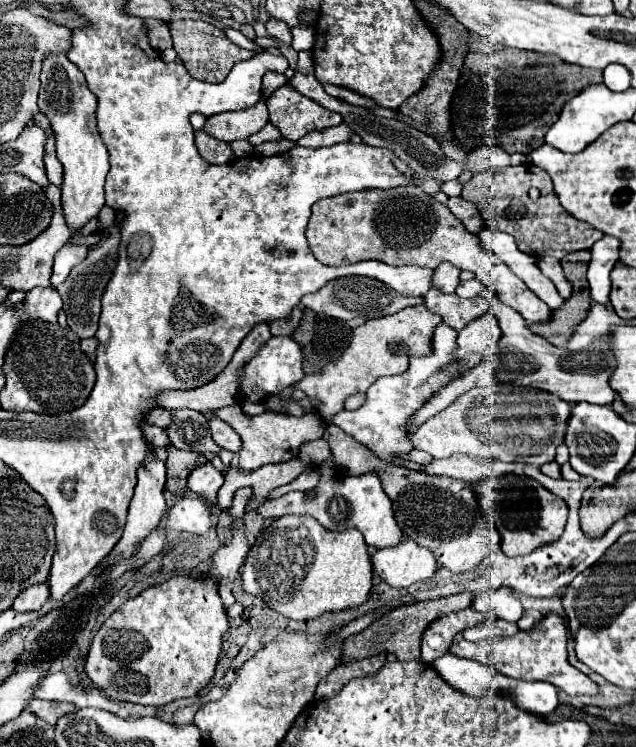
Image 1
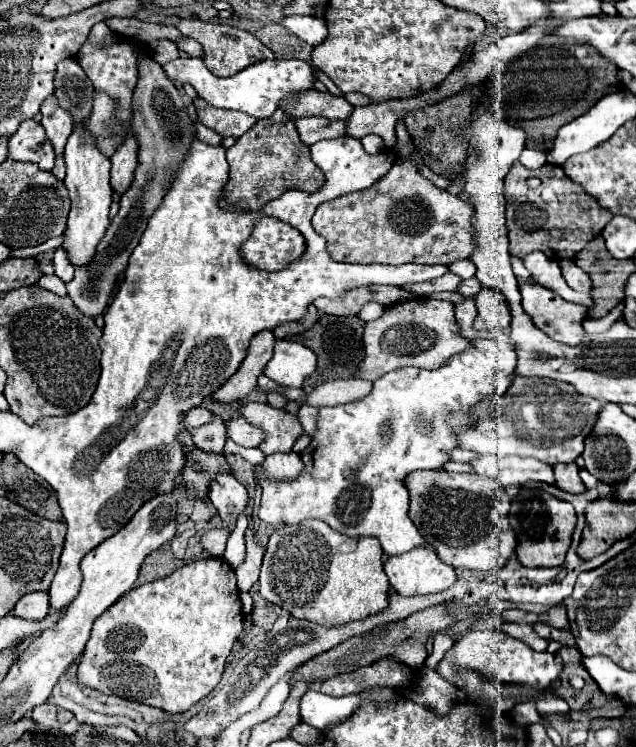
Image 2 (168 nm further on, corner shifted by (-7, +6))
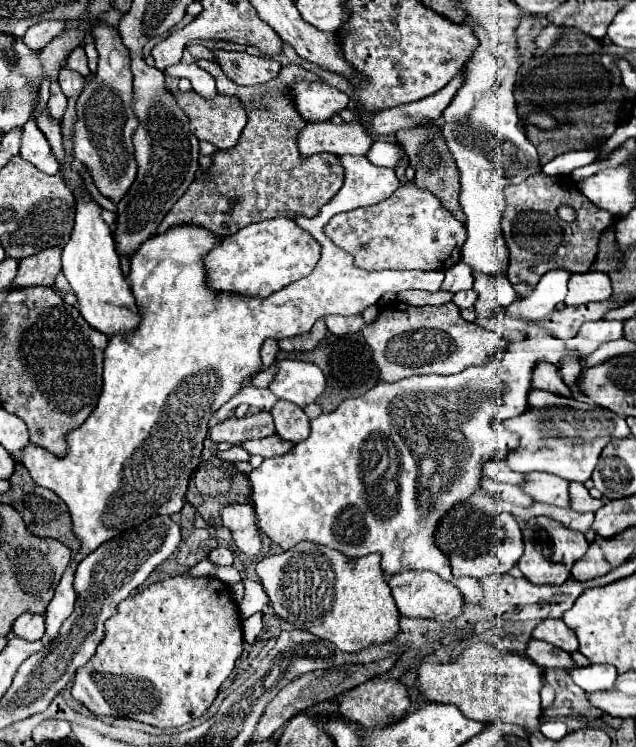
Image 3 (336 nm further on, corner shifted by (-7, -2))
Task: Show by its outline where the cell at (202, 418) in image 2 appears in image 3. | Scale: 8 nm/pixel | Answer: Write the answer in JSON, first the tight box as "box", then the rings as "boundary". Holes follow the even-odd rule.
{"box":[210,411,274,445],"boundary":[[[262,411],[256,415],[246,415],[242,419],[232,417],[232,419],[226,419],[218,425],[214,425],[210,429],[210,439],[214,443],[228,441],[232,445],[240,445],[248,439],[262,439],[272,433],[274,433],[272,415],[268,411]]]}

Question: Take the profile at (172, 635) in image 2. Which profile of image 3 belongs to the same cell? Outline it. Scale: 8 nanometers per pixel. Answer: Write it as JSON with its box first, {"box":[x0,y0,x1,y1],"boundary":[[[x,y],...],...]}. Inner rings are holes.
{"box":[72,575,244,729],"boundary":[[[178,575],[178,577],[172,577],[172,579],[164,579],[164,581],[148,585],[144,591],[140,591],[134,597],[130,597],[130,599],[120,603],[118,613],[106,621],[106,635],[104,635],[102,643],[98,645],[94,657],[76,671],[74,685],[72,685],[72,697],[78,699],[94,715],[126,717],[126,719],[142,721],[142,723],[148,723],[148,725],[154,725],[154,727],[162,727],[162,729],[164,727],[180,727],[180,725],[186,725],[186,723],[198,719],[198,717],[202,717],[206,713],[206,709],[212,705],[220,685],[228,679],[228,675],[234,669],[236,659],[242,653],[242,643],[244,641],[242,641],[242,629],[240,629],[240,615],[238,615],[236,603],[230,597],[230,591],[224,587],[222,581],[210,579],[210,577],[184,577],[184,575]]]}

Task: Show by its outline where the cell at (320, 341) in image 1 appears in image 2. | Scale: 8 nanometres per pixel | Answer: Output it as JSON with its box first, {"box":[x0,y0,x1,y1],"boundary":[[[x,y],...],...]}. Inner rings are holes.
{"box":[292,315,364,385],"boundary":[[[322,315],[308,331],[292,337],[294,341],[304,343],[316,353],[318,357],[316,385],[328,379],[348,379],[356,375],[358,363],[362,361],[362,331],[364,331],[364,321],[360,321],[360,317]]]}

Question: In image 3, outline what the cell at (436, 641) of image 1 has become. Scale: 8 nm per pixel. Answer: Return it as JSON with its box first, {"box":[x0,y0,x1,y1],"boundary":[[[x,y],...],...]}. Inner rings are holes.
{"box":[534,619,578,653],"boundary":[[[544,619],[540,621],[540,625],[534,629],[534,639],[538,641],[546,641],[566,653],[574,653],[578,651],[578,639],[574,635],[574,631],[570,631],[562,619]]]}

